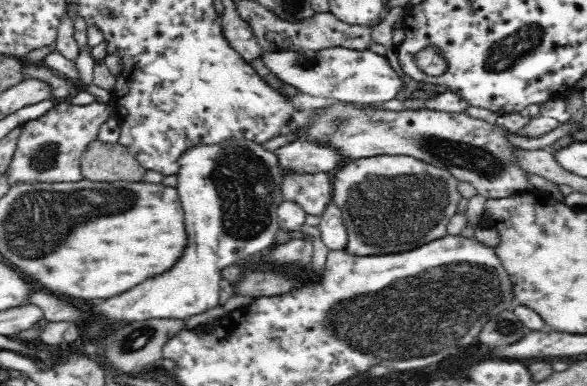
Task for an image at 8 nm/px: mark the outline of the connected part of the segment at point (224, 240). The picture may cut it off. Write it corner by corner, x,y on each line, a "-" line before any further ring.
232,140
223,141
221,145
216,146
199,146
198,148
190,149
180,160
180,171
178,171
178,186
176,187
177,193
181,201
181,206
183,207
182,212
184,216
184,227
186,237
188,237
186,243
186,249
180,257
180,261
176,261
176,265
172,269
168,269
168,273
162,273
162,275
156,275
148,281
142,281
140,285
136,285
136,289
128,289
128,293
119,293
116,297
112,299
104,299
104,301
96,301
94,307
90,309
88,315
83,315
84,317
84,329
82,338
87,342
98,343
102,337
106,337
108,333
112,333
114,329
122,327
124,324
136,323
136,321
146,321
147,319
154,318
168,318
168,319
182,319
189,318
192,315
200,315
200,313
208,313
212,311
214,307
220,307
220,298
218,293
220,293
220,280
222,277
222,271
228,266
234,266
241,264
245,257
250,257
258,251
266,249
271,244
275,243
276,232
279,228
279,221
277,220
277,209
282,200
284,200
281,186
284,183
284,179
281,177
280,170
278,167
278,157
275,153
268,153
264,151
260,144
253,143
253,141
248,140

